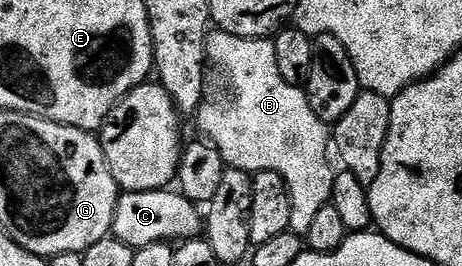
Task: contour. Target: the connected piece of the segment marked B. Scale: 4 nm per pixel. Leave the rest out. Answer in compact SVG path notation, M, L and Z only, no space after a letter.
M217 30L209 33L206 41L206 54L211 65L214 64L222 71L222 76L226 79L226 84L230 87L230 97L227 100L218 100L215 104L211 102L203 103L202 107L196 113L196 121L202 127L202 132L207 141L213 144L215 148L220 150L220 154L224 158L224 162L232 168L239 168L248 173L256 172L275 172L280 174L280 178L284 178L284 182L290 191L292 198L292 222L290 223L290 231L297 234L297 236L305 237L306 232L311 228L312 221L316 219L316 214L320 210L324 210L324 206L330 203L332 198L332 190L334 189L334 178L336 175L335 169L330 169L330 156L332 152L332 132L331 129L322 121L316 114L316 110L312 110L312 106L308 102L305 91L302 88L292 86L288 82L284 82L284 77L280 74L280 66L276 66L276 50L274 49L273 39L263 38L261 40L253 40L252 38L240 38L236 34L228 34L227 32L220 32Z

